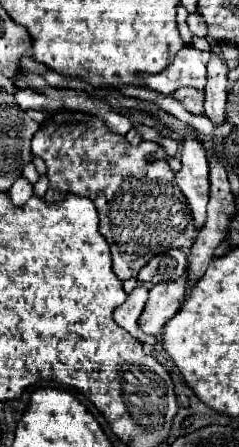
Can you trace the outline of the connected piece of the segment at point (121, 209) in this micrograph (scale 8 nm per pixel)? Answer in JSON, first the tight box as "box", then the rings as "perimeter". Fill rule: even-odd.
{"box":[33,110,197,282],"perimeter":[[[79,110],[51,114],[33,136],[33,154],[47,164],[49,188],[45,202],[59,202],[71,192],[95,204],[99,232],[111,248],[113,272],[123,282],[135,278],[159,254],[159,248],[189,250],[197,238],[185,196],[177,190],[173,170],[159,156],[159,150],[157,142],[131,146],[125,136],[115,134],[101,118]]]}

